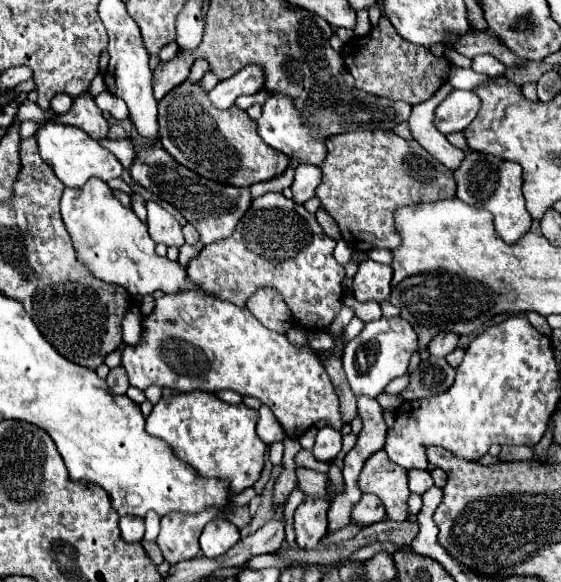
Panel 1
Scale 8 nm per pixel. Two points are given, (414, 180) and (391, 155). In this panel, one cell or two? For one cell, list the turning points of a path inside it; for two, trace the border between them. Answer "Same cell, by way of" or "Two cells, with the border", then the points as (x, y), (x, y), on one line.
Same cell, by way of (401, 170)

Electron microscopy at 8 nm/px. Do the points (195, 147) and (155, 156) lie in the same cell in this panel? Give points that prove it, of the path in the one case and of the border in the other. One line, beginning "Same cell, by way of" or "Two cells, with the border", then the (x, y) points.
Two cells, with the border (160, 145), (180, 165), (184, 165), (190, 171), (194, 171), (194, 173), (206, 179), (211, 179), (224, 185), (249, 188)

